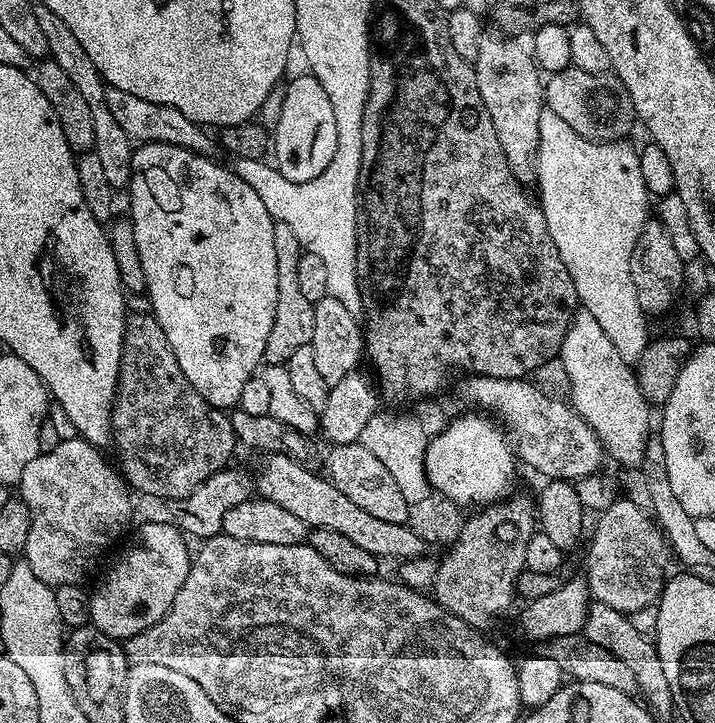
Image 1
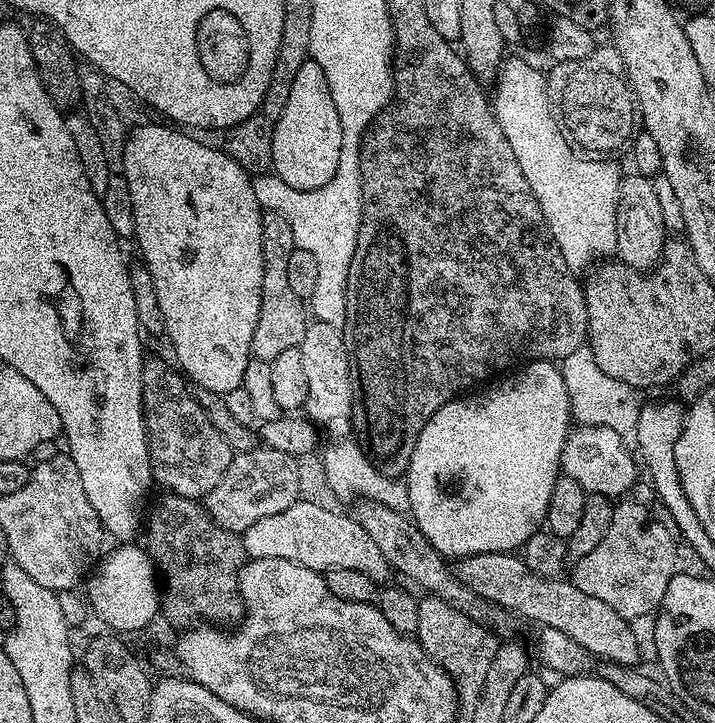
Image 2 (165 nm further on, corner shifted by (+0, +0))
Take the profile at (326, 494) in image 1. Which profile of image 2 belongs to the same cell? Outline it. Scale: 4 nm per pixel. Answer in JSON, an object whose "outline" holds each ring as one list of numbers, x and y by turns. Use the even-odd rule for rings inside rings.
{"outline":[[487,552,486,554,461,556,455,561,455,564,456,580,472,590,476,596,487,601,489,605,497,604,498,607,505,608,508,612,517,612,518,615,533,620,536,626,553,627,555,630,562,631,567,637,584,647,593,658,604,656,600,658,613,664,627,664,629,666,641,663,630,621,622,614,618,614,618,610,606,606,606,602,601,602,599,598,594,598,591,594,578,590,578,586,572,583,571,579,534,574,534,570,530,570,530,566,526,566,523,558,510,552]]}

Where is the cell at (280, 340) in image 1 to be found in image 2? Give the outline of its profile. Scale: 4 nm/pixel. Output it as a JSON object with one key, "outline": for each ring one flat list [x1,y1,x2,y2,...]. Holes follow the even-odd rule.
{"outline":[[264,212,260,221,262,222,262,262,264,263,262,266,262,306,258,306,258,324,254,326,251,359,271,362,285,350,300,347,310,323,310,316,306,311,305,301,300,300,298,294,294,294,287,276,286,262,290,262,290,254,296,247,294,230,290,230,290,222,286,222,286,218,282,218,282,214,277,212]]}

